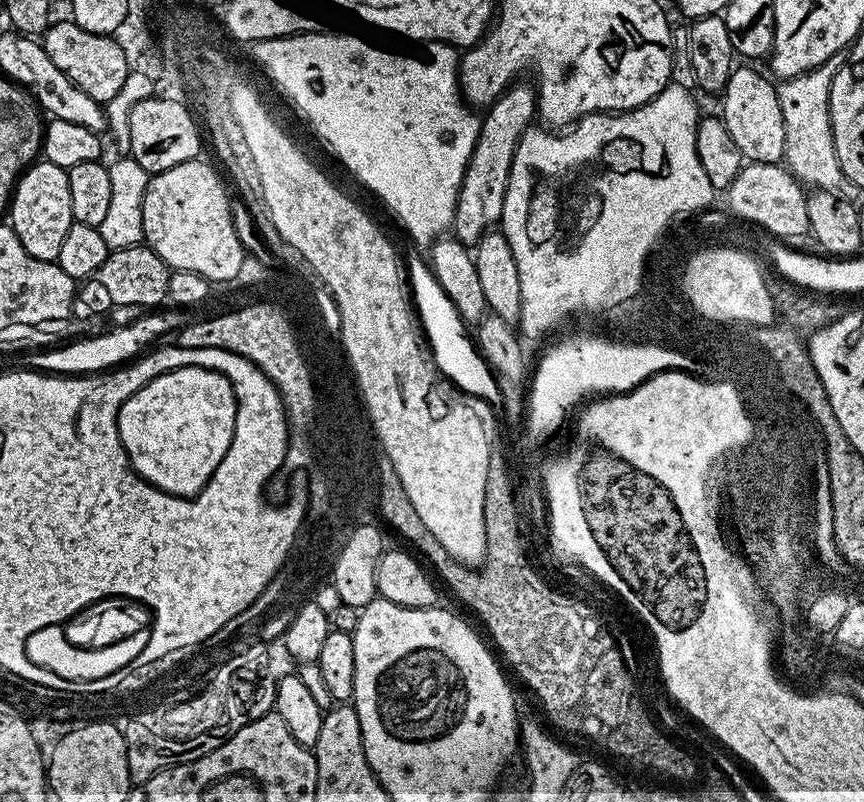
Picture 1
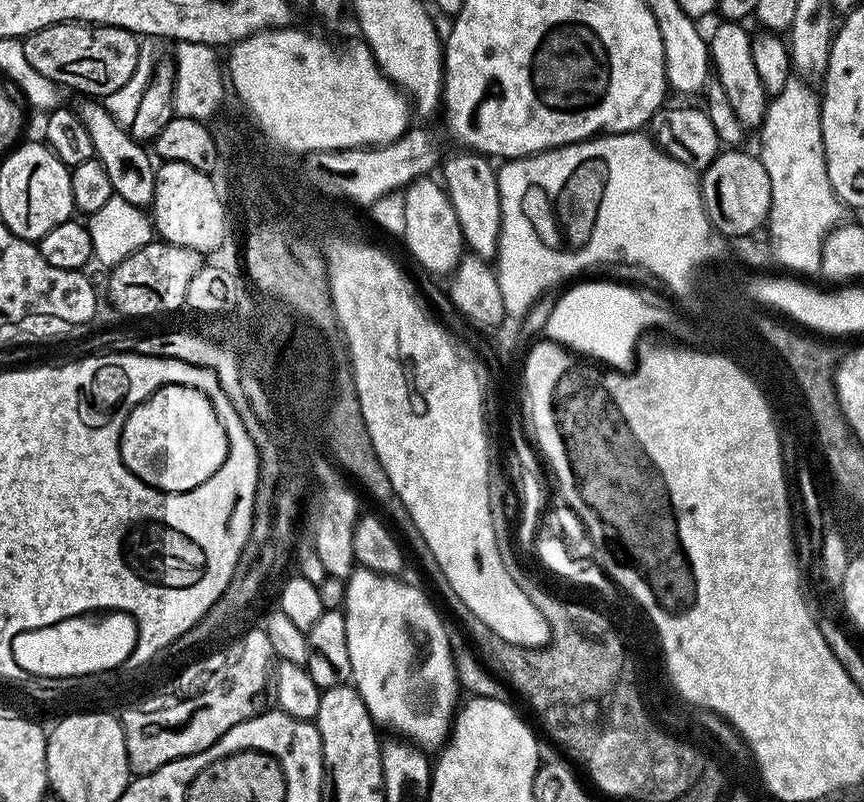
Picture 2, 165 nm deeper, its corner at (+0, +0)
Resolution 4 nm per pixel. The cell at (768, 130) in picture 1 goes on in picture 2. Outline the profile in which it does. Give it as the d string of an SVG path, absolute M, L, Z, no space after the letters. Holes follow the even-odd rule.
M720 22L713 30L712 36L710 32L710 64L714 69L715 79L719 80L722 89L726 90L738 122L745 130L756 130L764 123L770 97L762 86L762 78L758 78L758 70L754 67L752 36L744 27L740 22Z

